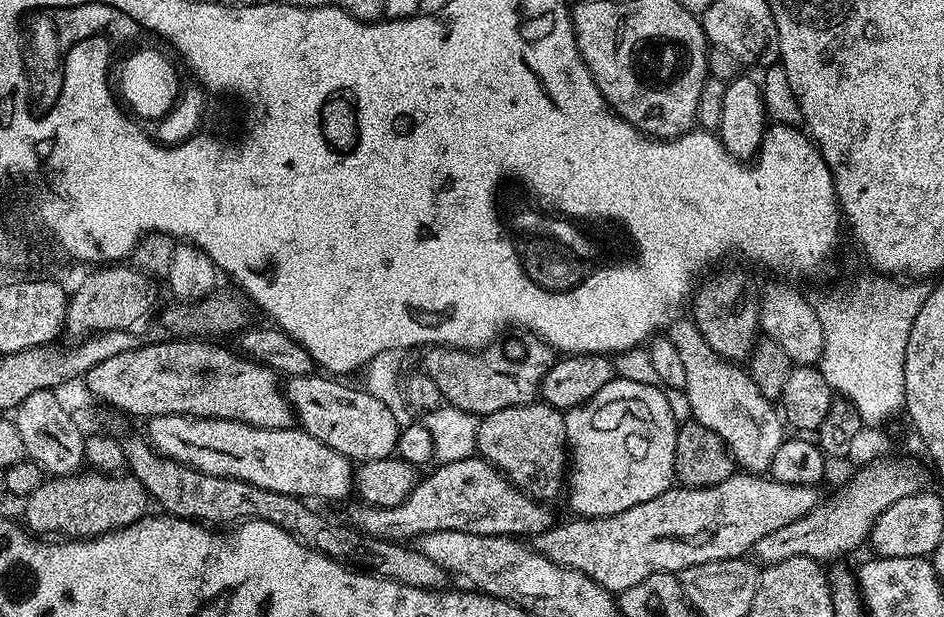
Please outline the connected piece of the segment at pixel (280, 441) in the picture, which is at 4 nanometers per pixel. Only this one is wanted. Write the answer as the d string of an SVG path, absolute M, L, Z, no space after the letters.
M154 416L147 421L147 443L161 456L189 464L194 470L211 476L229 476L242 482L250 482L262 490L274 490L278 494L290 494L301 498L317 496L320 500L344 500L354 492L354 464L348 457L338 454L326 442L318 442L299 426L282 428L251 428L249 424L233 420L211 420L205 416Z

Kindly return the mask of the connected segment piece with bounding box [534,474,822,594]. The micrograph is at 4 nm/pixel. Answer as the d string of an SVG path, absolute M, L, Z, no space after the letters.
M734 474L726 478L726 482L718 482L718 486L709 488L673 486L658 494L658 498L632 506L622 514L571 518L565 524L553 523L551 528L535 537L534 547L559 568L573 568L598 582L598 586L607 592L619 594L638 586L638 582L650 578L650 574L678 574L684 568L706 562L741 559L755 549L758 538L766 538L766 534L773 530L790 526L790 522L798 522L798 518L810 514L822 500L816 491L813 486L790 486L764 474Z

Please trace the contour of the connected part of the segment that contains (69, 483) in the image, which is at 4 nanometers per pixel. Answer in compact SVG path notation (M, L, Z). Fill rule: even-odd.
M95 470L85 471L75 476L53 476L34 490L23 501L24 520L27 531L37 538L91 538L104 536L107 532L117 532L149 515L150 497L148 491L131 474L101 474Z

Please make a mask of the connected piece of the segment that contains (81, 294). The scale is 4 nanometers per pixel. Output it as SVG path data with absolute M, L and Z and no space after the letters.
M124 262L96 266L89 272L92 273L73 292L71 289L62 317L63 331L69 332L73 341L79 342L97 332L132 330L137 327L135 324L139 320L147 318L156 300L153 277Z

